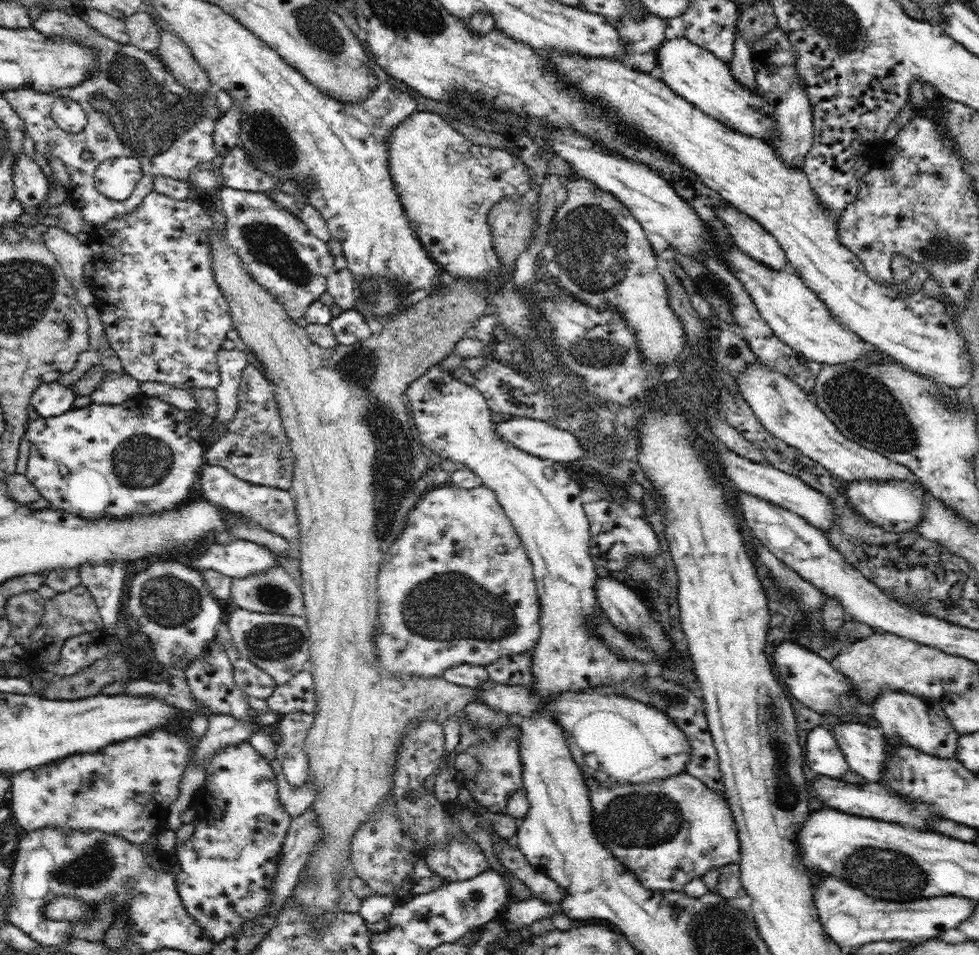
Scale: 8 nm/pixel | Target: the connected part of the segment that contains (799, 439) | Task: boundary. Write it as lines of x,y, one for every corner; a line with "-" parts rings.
760,362
749,365
746,371
736,379
738,391
744,402
754,411
762,426
776,438
782,439
791,447
796,447
802,454
819,462
834,477
846,481
854,480
907,480
912,484
921,484
910,468
882,456
879,452
864,448
846,438
836,425
814,404
807,392
794,381
786,379

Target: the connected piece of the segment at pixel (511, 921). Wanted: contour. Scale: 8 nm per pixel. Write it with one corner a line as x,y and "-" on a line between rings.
530,896
529,899
514,901
504,914
508,931
531,926
537,920
552,917
554,912
562,911
559,903
552,905
544,900

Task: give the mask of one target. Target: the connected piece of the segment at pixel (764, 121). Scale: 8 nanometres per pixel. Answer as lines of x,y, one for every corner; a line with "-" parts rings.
669,36
658,48
656,64
662,70
662,81
696,108
748,136
766,142
770,140
774,130
774,105
770,105
755,91
746,91
746,87
734,79
730,63
720,60
714,53
687,38

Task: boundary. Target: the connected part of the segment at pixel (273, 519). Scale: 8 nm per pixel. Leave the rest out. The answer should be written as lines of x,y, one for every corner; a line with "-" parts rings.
207,462
201,467
200,486
204,496
218,507
223,507
228,512
240,514
250,519
260,527
276,533
286,541
296,541
299,538
299,524
295,501
287,490
276,487
259,487
245,480
239,479
224,467
211,465

